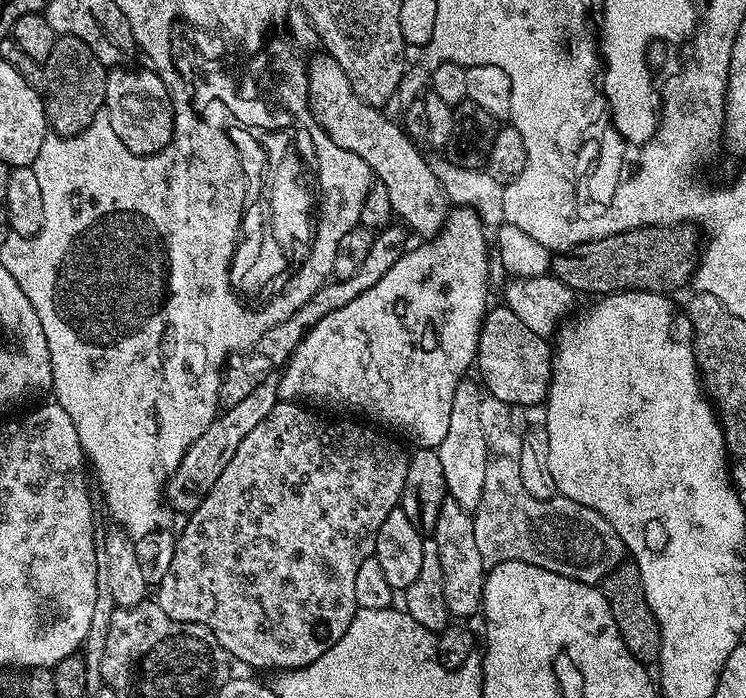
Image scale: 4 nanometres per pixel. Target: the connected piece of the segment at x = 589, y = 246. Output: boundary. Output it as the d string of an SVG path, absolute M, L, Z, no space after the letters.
M687 223L675 226L645 226L638 230L626 228L618 234L603 236L553 255L551 275L557 276L573 293L596 292L663 292L672 294L675 288L695 277L696 232Z

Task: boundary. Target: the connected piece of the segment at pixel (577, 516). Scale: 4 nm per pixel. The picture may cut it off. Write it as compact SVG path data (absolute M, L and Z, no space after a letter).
M485 395L482 399L482 434L486 438L486 479L482 482L482 498L478 502L472 517L474 522L474 539L482 554L485 569L496 564L517 560L530 562L534 566L542 566L546 570L554 570L554 574L562 574L566 578L574 578L583 584L599 585L606 574L610 574L619 564L625 563L626 549L622 538L598 514L598 510L590 510L590 506L582 506L562 495L551 496L548 500L539 500L522 486L520 473L520 455L522 454L522 438L528 431L529 421L524 421L525 409L519 404L502 402L498 398Z

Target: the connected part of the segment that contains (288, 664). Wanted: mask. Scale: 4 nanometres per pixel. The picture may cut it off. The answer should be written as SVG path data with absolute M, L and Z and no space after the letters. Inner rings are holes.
M277 402L274 410L270 410L270 414L266 414L266 418L262 418L262 422L258 422L258 426L254 426L254 430L250 430L250 434L246 434L246 438L242 438L242 443L238 446L234 458L230 458L230 462L226 465L226 470L222 470L218 482L214 482L213 490L206 494L206 498L202 498L199 506L185 519L188 521L185 522L184 529L178 532L176 536L176 549L174 550L174 559L170 562L170 570L166 570L166 578L162 578L162 582L155 589L156 596L154 592L155 603L159 604L162 610L166 610L166 614L170 614L170 618L174 618L178 622L206 626L214 634L214 638L218 638L218 642L226 649L233 661L241 660L242 663L249 664L252 668L272 668L271 670L301 668L318 658L322 658L322 654L326 654L326 650L330 650L330 646L334 646L334 642L338 642L338 638L342 638L342 634L346 634L350 622L356 617L358 611L356 599L354 598L354 578L358 574L360 561L369 555L370 550L375 549L376 535L382 526L382 522L386 522L386 514L390 514L392 509L399 505L400 497L404 495L404 483L406 482L406 470L408 469L408 458L410 455L409 449L406 450L398 441L391 440L388 436L383 436L379 432L379 430L381 431L379 427L369 426L359 419L356 419L357 421L323 420L318 413L311 412L308 408L311 407L305 406L300 402Z

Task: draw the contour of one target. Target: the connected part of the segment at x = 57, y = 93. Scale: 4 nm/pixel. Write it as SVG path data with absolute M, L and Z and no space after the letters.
M57 35L54 50L42 62L44 65L44 87L42 99L44 112L49 118L55 117L55 112L72 112L75 108L88 108L93 104L97 110L103 109L106 94L106 78L109 69L76 36Z

